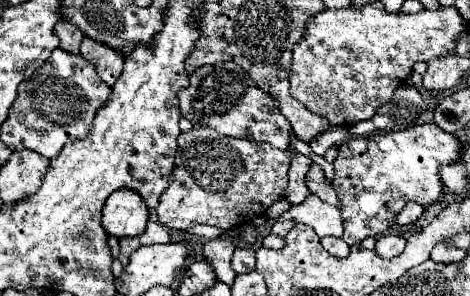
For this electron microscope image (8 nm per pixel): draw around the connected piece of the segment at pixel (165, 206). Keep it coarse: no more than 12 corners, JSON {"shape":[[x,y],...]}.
{"shape":[[194,126],[156,214],[232,230],[282,200],[296,150]]}

